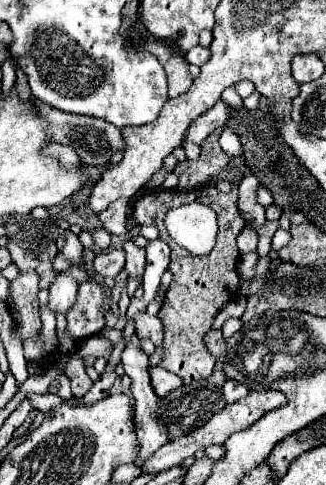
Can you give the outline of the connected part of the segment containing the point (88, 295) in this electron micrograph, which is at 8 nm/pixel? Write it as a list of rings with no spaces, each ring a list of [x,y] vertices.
[[[83,282],[79,286],[77,302],[73,304],[71,312],[67,312],[67,334],[79,342],[91,334],[101,332],[103,320],[103,290],[95,282]]]

